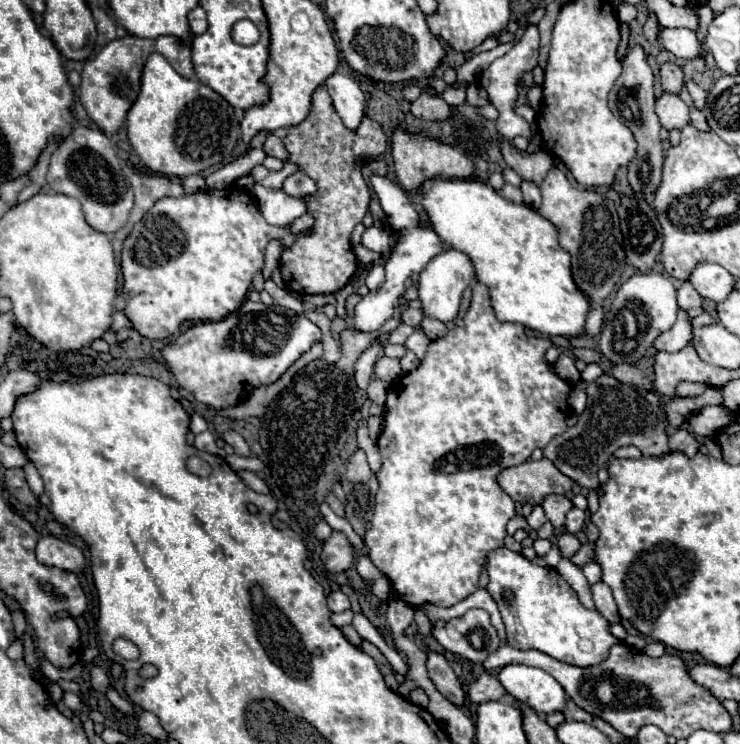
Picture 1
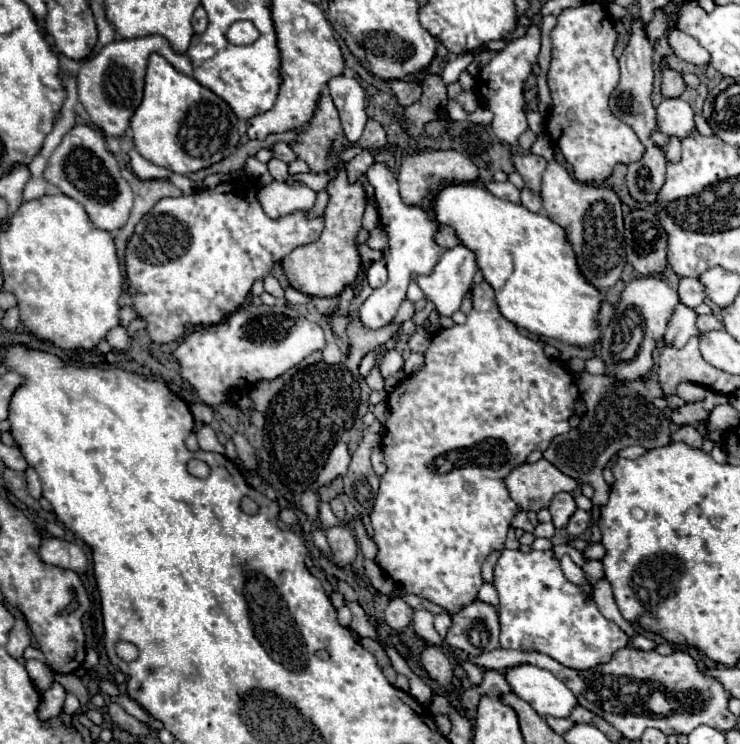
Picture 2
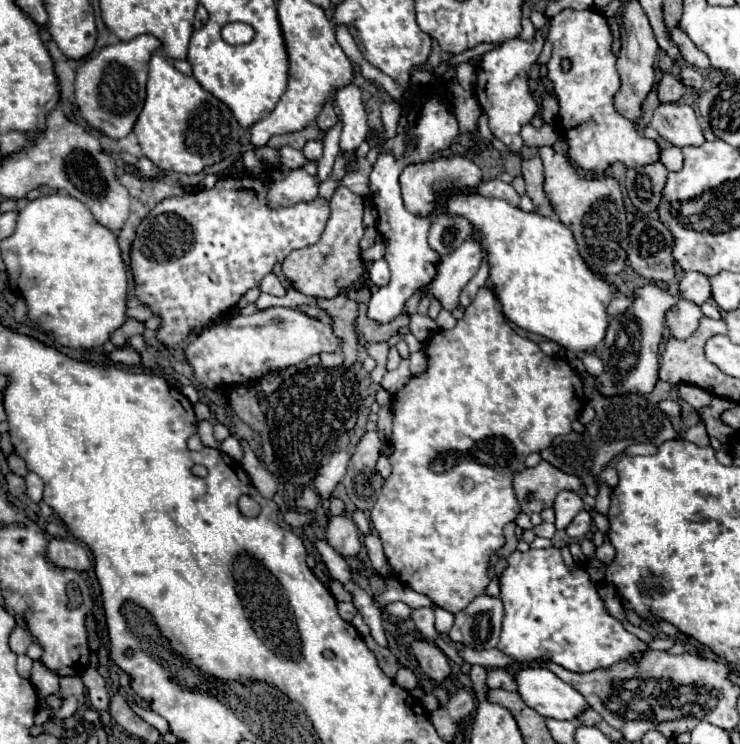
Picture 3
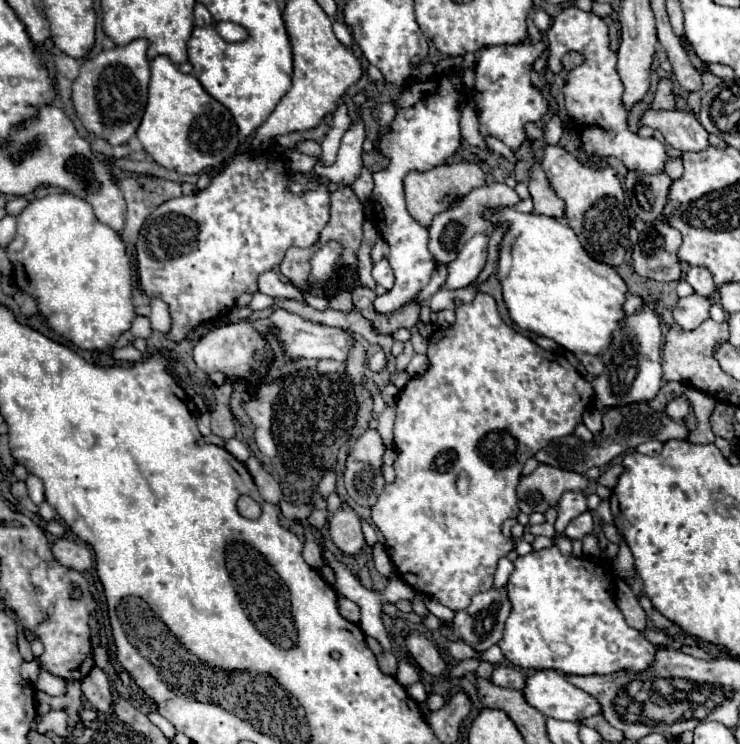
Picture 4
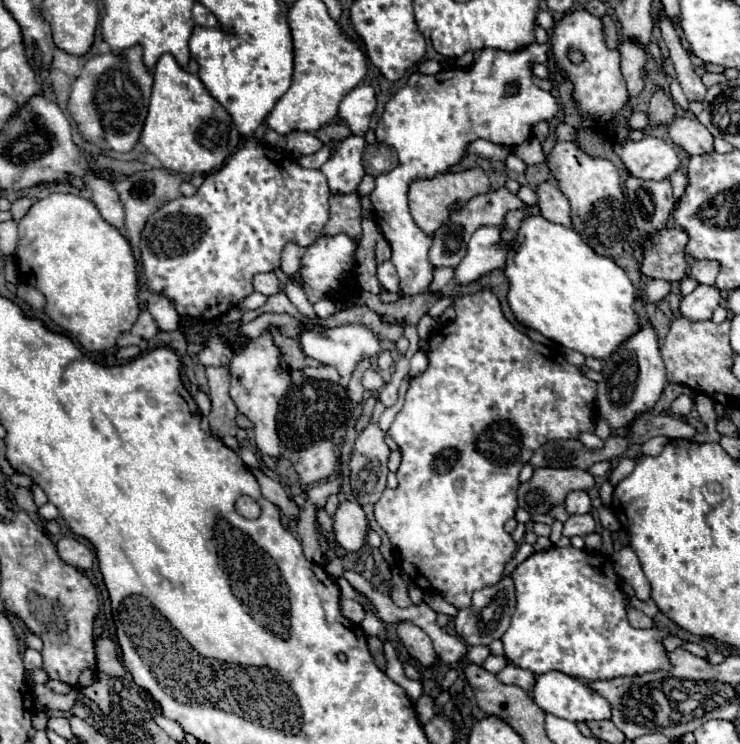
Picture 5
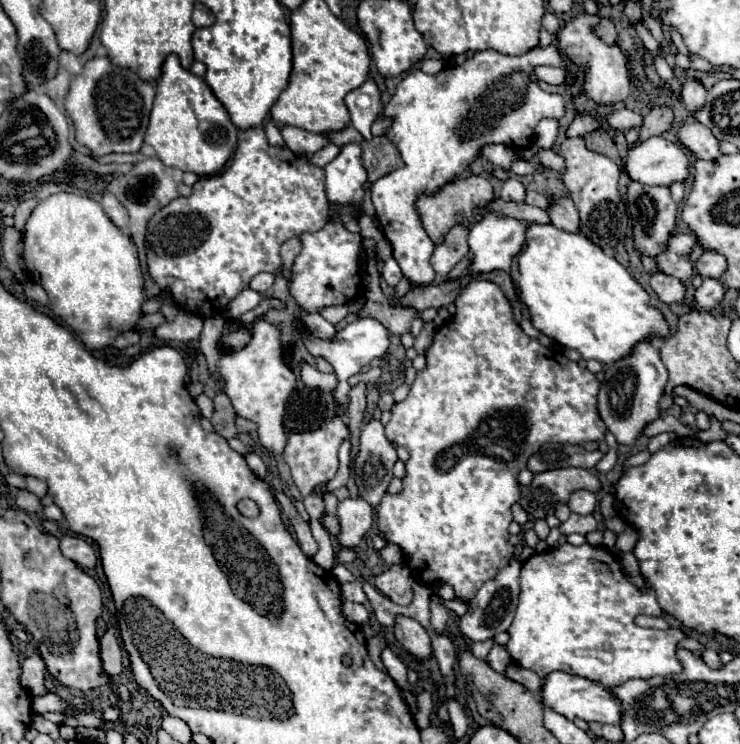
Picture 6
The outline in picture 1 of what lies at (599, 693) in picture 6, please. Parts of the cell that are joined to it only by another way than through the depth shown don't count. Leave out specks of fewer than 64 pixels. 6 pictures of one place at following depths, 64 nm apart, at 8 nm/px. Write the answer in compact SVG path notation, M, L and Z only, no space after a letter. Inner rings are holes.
M510 664L498 670L496 678L512 698L528 704L538 714L562 710L566 704L562 686L540 668Z

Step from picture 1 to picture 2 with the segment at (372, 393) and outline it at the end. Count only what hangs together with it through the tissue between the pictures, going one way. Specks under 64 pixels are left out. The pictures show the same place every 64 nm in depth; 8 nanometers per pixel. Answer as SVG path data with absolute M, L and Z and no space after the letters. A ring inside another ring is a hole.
M378 366L366 376L366 384L368 384L372 390L376 390L376 392L386 392L386 390L384 390L384 378L380 376Z

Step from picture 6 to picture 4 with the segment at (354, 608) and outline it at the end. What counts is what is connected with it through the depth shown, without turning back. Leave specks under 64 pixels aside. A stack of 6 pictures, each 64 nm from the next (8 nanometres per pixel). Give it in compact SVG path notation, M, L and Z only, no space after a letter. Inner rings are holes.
M346 598L338 600L338 610L340 610L340 614L342 614L346 620L350 620L350 622L358 622L358 620L360 620L360 608L358 608L354 602L346 600Z

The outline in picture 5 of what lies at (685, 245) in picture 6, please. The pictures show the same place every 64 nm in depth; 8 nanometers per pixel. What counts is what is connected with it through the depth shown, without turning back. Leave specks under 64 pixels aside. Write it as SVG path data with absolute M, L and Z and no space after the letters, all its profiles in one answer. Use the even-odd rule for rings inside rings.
M662 228L642 242L640 272L648 278L678 282L686 274L684 244L688 236L678 228Z

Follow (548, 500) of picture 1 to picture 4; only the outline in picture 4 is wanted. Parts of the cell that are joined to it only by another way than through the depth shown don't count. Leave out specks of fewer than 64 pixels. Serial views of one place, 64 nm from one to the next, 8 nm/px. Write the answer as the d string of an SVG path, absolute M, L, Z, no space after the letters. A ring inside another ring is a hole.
M564 492L562 498L560 498L560 502L558 502L558 520L554 524L556 534L564 532L566 526L568 526L568 522L572 518L576 518L578 514L586 512L586 510L588 510L586 508L586 496L582 492Z

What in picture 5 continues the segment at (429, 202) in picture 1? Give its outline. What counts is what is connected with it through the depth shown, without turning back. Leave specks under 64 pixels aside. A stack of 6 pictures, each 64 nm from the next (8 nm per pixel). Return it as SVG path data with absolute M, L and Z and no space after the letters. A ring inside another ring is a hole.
M526 216L522 220L520 232L506 256L504 276L510 282L508 304L516 320L522 326L532 328L564 348L576 350L584 356L608 358L638 328L640 320L632 310L636 290L624 270L614 260L596 256L596 252L592 252L592 248L588 248L588 244L584 244L572 228L550 222L544 216Z

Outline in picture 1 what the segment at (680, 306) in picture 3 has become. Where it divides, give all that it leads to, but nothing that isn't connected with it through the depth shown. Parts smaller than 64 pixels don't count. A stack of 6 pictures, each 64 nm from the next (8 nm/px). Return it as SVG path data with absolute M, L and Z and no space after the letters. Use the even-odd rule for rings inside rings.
M680 310L676 324L668 332L660 334L654 340L654 350L658 350L658 352L678 352L678 350L682 350L692 338L690 328L692 328L692 324L690 324L686 312Z

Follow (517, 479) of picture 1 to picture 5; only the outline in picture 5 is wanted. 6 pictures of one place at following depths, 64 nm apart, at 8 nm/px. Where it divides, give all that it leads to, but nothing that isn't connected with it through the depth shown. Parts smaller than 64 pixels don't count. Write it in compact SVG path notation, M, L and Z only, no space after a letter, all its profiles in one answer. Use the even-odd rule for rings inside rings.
M536 468L528 482L518 488L518 506L528 514L546 514L552 506L562 504L566 494L572 490L590 490L594 486L594 476L578 468Z

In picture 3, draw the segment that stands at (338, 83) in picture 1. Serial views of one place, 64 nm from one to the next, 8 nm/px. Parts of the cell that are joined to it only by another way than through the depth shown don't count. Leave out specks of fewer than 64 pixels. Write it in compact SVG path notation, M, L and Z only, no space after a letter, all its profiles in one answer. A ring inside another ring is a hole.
M350 82L342 88L336 88L334 102L340 108L340 120L342 120L340 148L352 152L366 140L366 134L368 134L362 92L354 82Z

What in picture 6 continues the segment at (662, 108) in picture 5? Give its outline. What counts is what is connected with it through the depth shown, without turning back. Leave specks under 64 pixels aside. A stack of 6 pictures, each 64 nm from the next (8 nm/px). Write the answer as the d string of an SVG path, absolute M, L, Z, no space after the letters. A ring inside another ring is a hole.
M656 106L652 108L646 116L644 116L644 124L642 124L642 130L640 130L640 140L646 140L646 138L652 138L652 136L660 136L662 132L666 132L670 128L674 120L674 112L670 106Z

